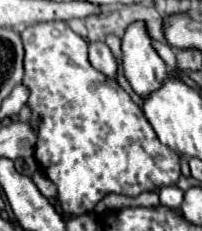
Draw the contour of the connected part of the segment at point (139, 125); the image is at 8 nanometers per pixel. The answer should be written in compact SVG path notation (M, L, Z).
M63 21L29 25L21 33L21 39L25 47L25 75L21 83L29 89L27 107L31 109L31 125L35 125L37 135L35 161L45 177L55 183L63 211L71 215L85 215L111 193L137 197L145 191L177 185L181 177L181 155L157 139L141 107L119 87L115 79L109 79L91 67L85 39L73 33Z

